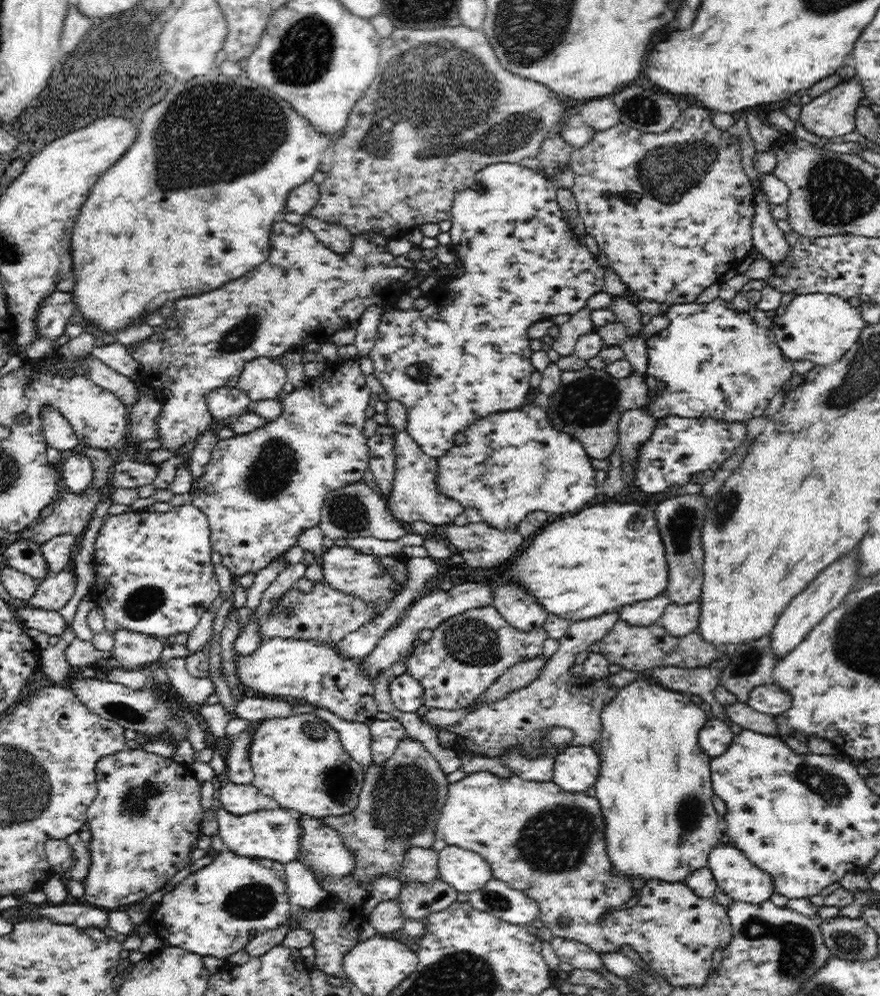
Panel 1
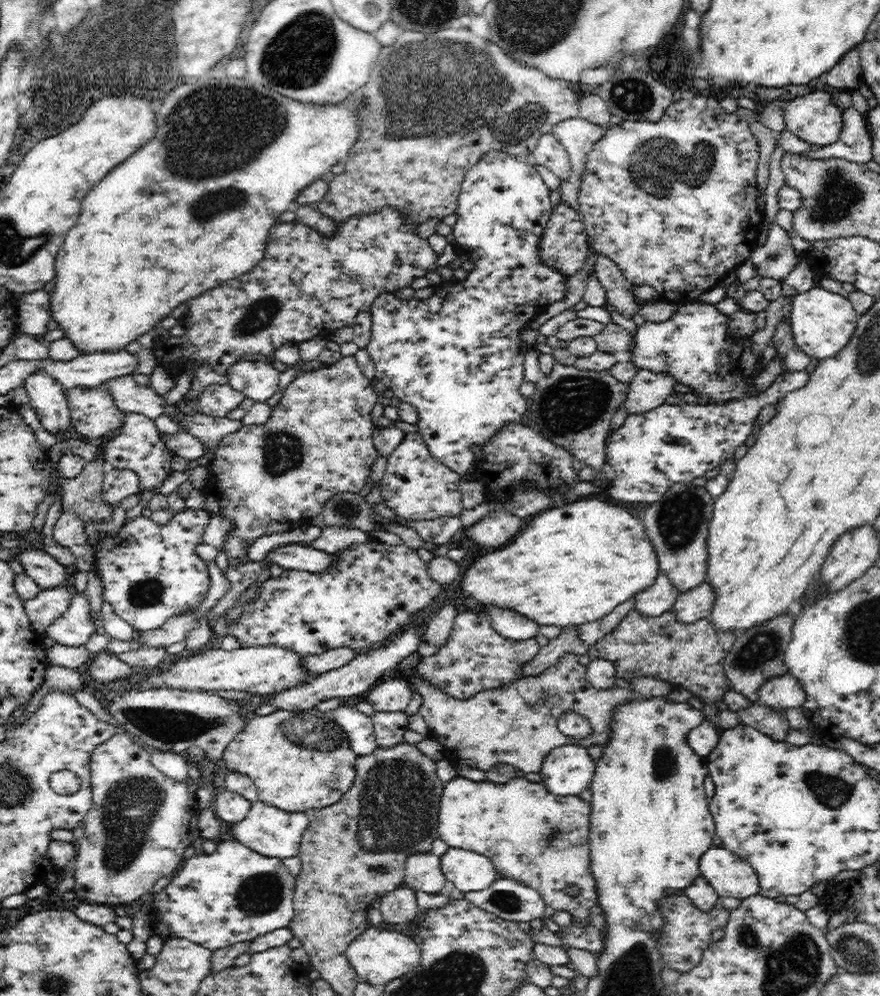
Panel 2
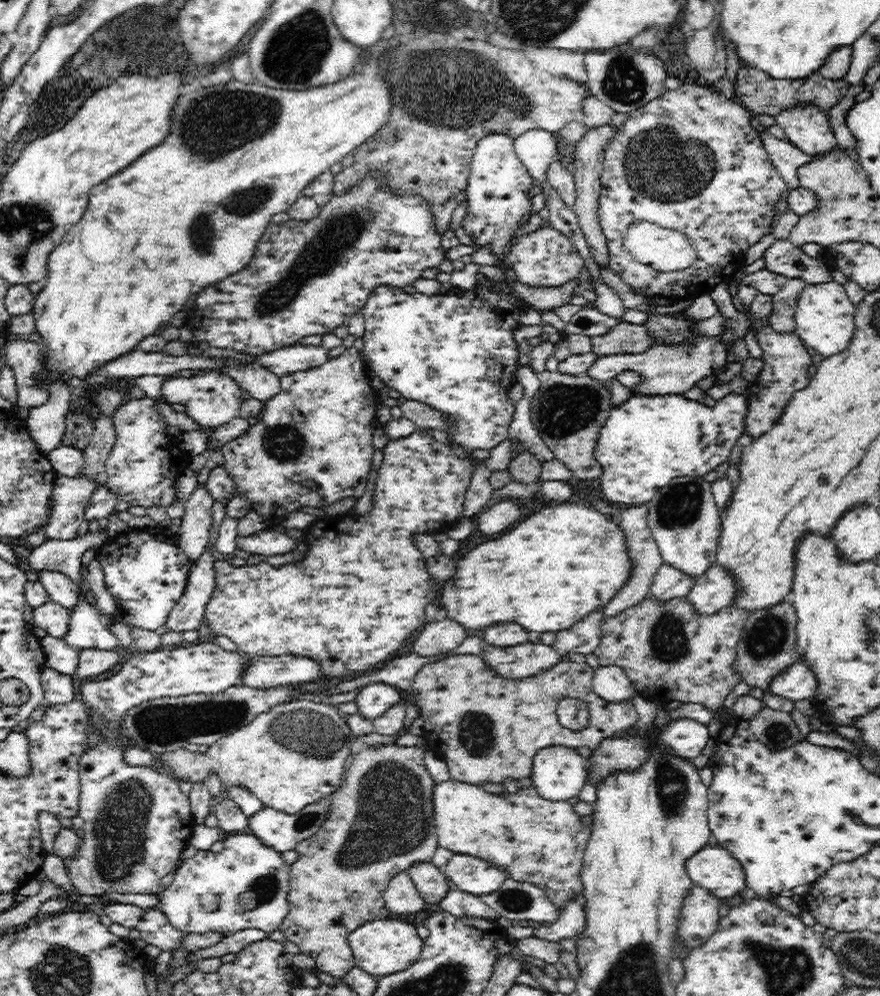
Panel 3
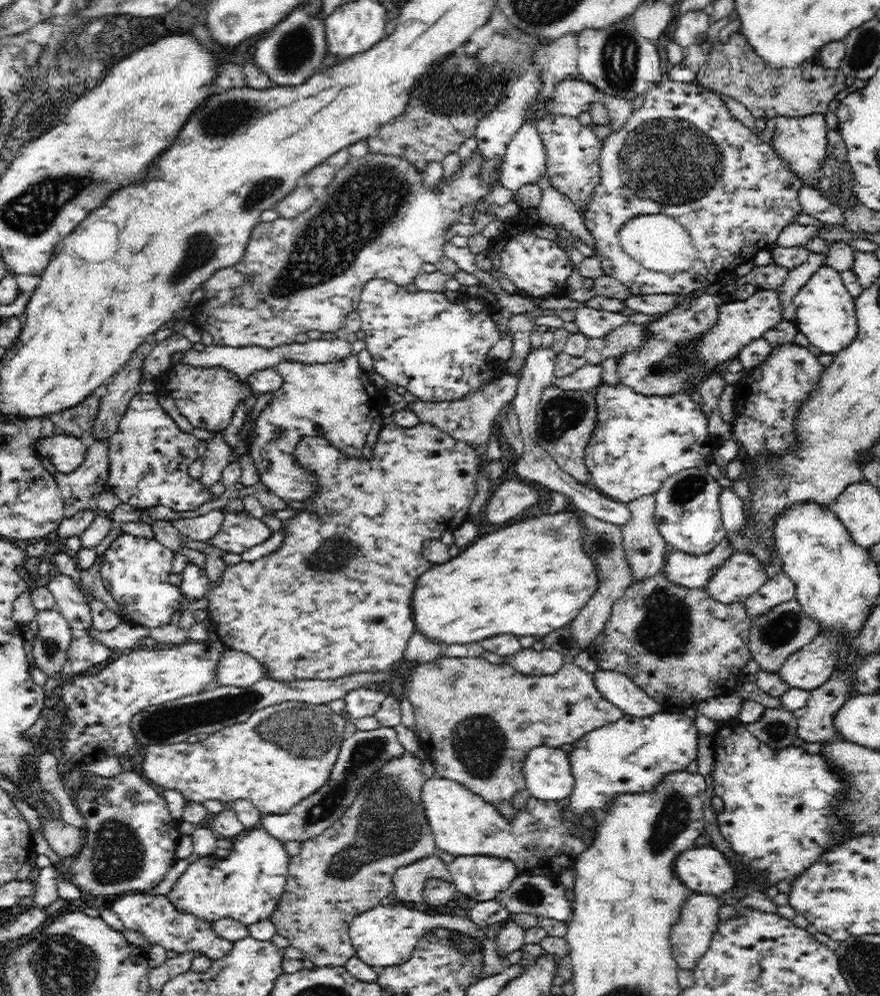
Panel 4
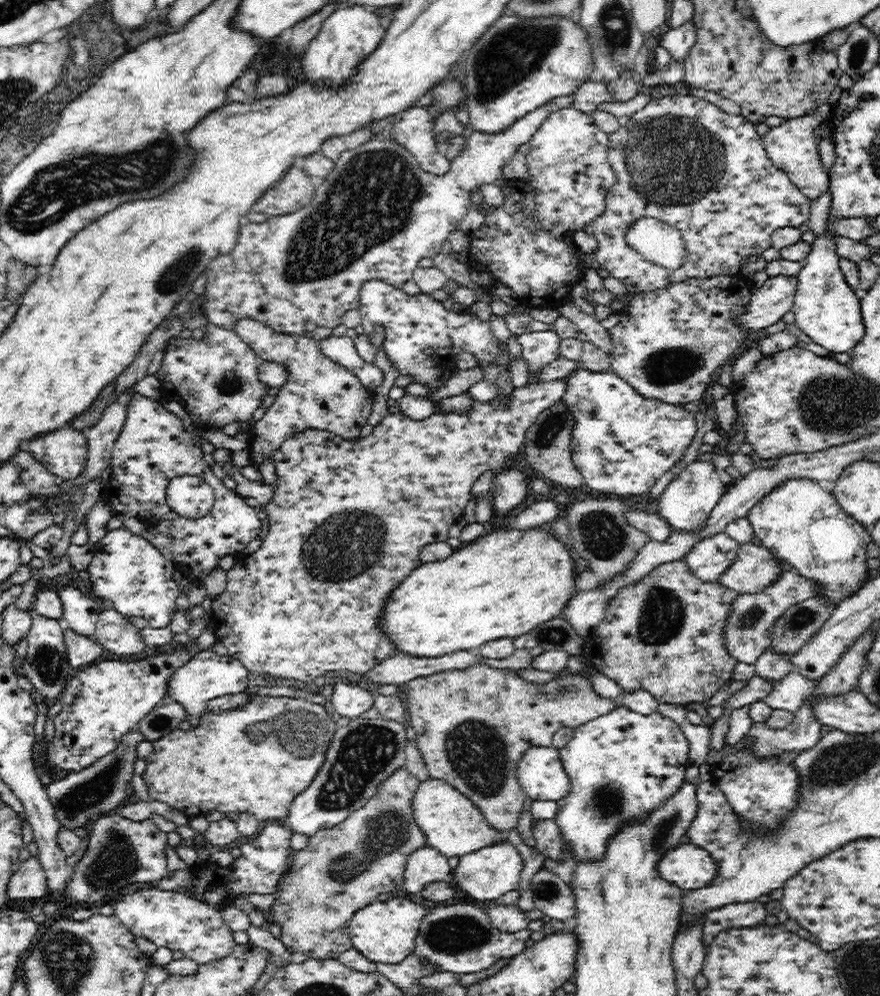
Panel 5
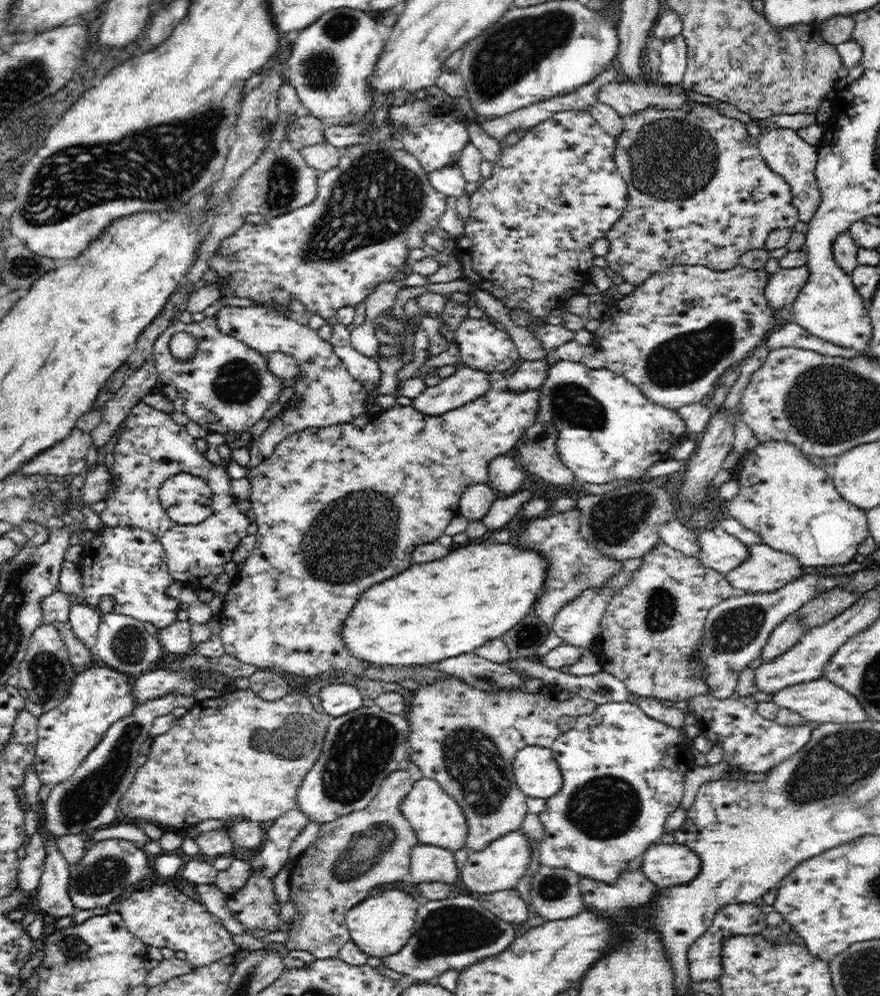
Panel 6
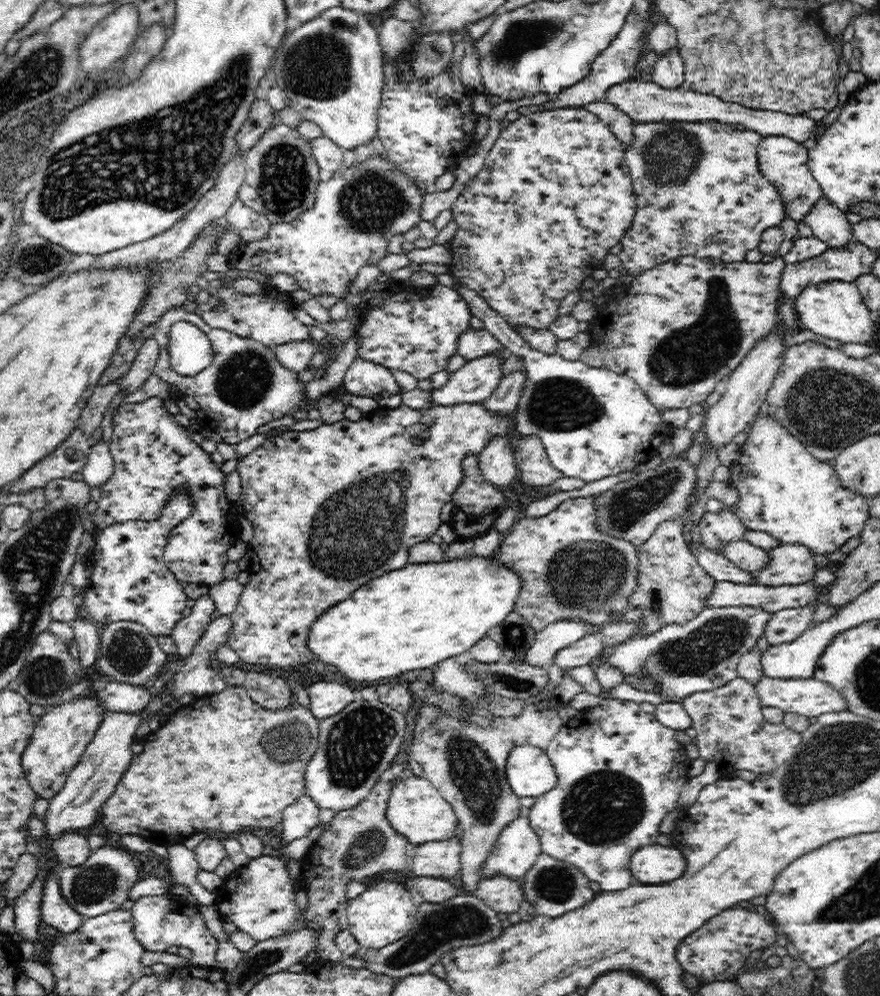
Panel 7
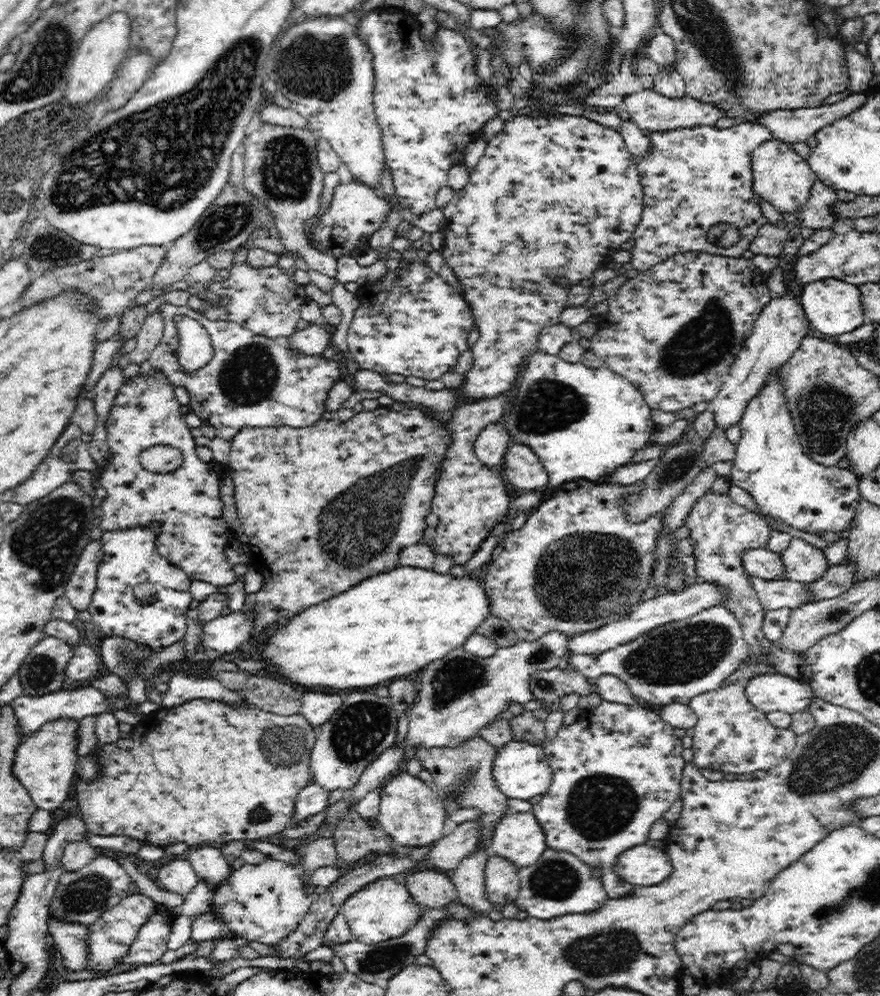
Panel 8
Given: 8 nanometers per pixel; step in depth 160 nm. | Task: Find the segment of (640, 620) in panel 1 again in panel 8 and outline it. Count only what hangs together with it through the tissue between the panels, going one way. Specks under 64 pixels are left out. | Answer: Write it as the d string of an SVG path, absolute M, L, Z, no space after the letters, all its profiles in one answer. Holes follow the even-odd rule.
M755 548L743 552L743 565L749 576L764 580L777 581L785 578L785 570L781 553L768 548Z

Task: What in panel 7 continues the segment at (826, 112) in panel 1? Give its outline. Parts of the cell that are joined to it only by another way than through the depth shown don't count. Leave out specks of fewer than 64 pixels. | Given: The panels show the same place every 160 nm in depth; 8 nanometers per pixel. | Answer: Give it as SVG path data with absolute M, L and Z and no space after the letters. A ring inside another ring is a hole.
M785 136L763 137L757 153L761 175L765 177L781 197L787 217L803 220L810 210L823 198L823 191L808 167L808 149L803 143Z

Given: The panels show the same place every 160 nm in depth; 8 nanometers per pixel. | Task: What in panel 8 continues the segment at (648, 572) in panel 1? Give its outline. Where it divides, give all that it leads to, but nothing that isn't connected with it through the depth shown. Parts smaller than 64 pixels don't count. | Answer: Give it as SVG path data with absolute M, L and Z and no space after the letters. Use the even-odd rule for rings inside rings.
M400 565L294 614L290 620L274 628L276 632L260 648L260 654L266 656L264 662L276 666L274 677L268 678L282 674L286 682L290 680L310 688L367 688L400 676L414 677L434 660L444 658L451 650L462 648L468 636L476 633L476 628L489 618L490 612L488 597L484 595L484 582L479 573L456 578L450 573L442 574L433 569Z

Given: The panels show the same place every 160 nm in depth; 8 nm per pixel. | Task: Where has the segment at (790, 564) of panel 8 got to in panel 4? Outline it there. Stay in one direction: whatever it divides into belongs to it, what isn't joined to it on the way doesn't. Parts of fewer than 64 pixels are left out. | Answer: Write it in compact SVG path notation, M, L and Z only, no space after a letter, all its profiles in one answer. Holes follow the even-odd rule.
M750 550L733 552L712 574L705 586L714 600L722 604L743 602L754 594L767 580L763 561Z

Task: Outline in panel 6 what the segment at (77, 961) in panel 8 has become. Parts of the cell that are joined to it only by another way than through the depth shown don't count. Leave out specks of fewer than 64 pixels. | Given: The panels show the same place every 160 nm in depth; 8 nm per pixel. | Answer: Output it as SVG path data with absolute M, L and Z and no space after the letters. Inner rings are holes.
M48 837L45 840L47 850L44 870L40 876L37 893L40 911L53 918L60 919L63 916L71 916L76 911L70 898L69 880L70 869L68 861L56 847L56 837Z

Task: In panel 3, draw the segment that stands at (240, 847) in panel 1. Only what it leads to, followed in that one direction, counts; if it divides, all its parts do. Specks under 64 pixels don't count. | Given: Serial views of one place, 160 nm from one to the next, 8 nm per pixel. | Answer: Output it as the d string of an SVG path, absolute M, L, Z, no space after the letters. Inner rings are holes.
M327 798L308 804L297 813L285 813L270 807L264 807L249 818L248 828L264 844L276 849L276 852L283 853L288 850L295 850L299 842L314 836L319 831L319 828L327 821L330 811L331 803Z

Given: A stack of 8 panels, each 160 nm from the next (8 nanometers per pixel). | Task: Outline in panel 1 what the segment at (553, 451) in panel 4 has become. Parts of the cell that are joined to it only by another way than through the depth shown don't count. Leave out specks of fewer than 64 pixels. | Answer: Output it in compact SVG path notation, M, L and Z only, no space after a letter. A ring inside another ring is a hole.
M582 368L578 371L561 371L560 386L556 388L556 392L552 396L546 396L540 399L544 400L544 409L548 411L548 417L552 421L552 427L572 435L578 443L584 446L588 456L593 459L607 459L615 447L619 444L619 422L622 414L626 410L632 408L642 408L646 406L650 399L653 399L653 393L650 388L653 386L652 382L645 374L634 371L626 378L614 378L605 369L596 370L590 368Z

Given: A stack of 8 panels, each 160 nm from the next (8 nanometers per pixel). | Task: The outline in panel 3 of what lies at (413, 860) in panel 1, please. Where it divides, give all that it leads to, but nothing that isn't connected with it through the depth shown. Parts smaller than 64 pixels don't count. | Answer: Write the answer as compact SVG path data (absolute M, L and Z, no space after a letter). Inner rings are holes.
M431 860L423 863L412 863L406 871L427 906L440 902L446 896L446 892L450 890L448 887L449 878Z

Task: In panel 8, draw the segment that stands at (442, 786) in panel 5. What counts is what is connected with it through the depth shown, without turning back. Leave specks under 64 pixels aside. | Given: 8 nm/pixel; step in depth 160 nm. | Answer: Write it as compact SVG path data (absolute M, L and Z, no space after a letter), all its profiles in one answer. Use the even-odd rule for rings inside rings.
M404 772L382 787L376 820L394 842L402 846L421 846L433 844L442 838L444 822L448 816L445 798L435 792L433 785Z

